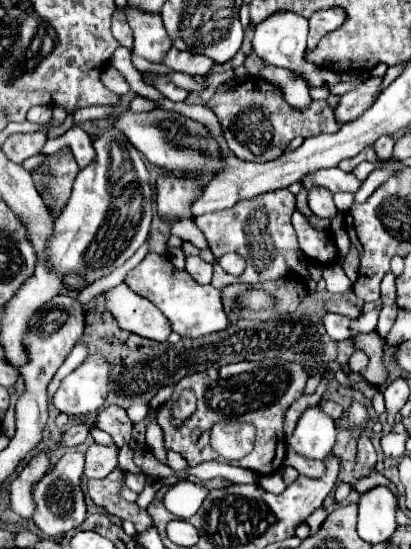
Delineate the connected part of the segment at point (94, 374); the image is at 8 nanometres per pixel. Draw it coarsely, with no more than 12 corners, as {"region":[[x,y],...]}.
{"region":[[87,356],[61,380],[53,406],[67,416],[97,412],[111,362]]}

